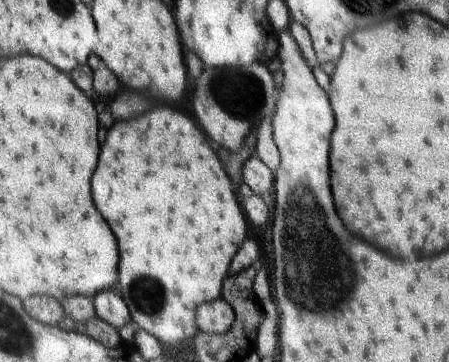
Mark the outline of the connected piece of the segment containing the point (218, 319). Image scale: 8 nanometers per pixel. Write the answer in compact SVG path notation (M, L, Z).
M222 298L200 304L196 308L196 326L201 334L221 335L227 333L234 319L233 308Z

